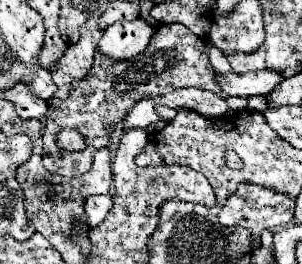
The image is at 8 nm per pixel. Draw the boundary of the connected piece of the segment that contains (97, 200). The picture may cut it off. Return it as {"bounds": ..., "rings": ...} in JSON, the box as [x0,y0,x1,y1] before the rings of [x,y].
{"bounds":[84,195,112,227],"rings":[[[92,195],[86,199],[84,203],[84,213],[88,217],[88,227],[96,227],[104,217],[106,217],[106,211],[112,203],[112,195]]]}

